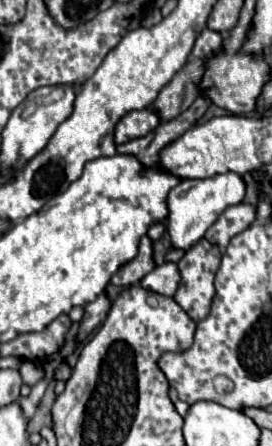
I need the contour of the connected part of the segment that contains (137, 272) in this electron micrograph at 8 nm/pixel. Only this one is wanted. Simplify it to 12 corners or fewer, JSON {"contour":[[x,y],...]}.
{"contour":[[149,237],[139,239],[135,259],[121,265],[113,285],[135,285],[155,267]]}

